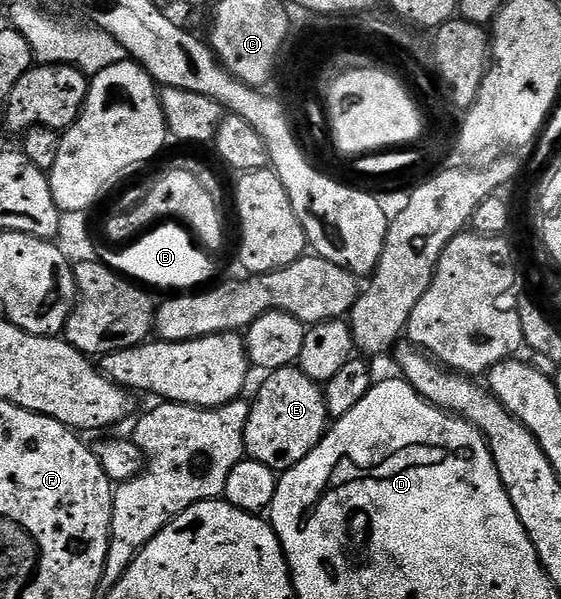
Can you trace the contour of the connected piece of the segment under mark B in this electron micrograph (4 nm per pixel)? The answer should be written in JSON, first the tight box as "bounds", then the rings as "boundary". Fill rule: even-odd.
{"bounds":[108,223,214,291],"boundary":[[[178,223],[159,224],[157,227],[143,232],[137,240],[130,244],[122,247],[127,247],[127,249],[112,254],[108,258],[108,264],[119,274],[125,275],[135,282],[145,283],[147,286],[163,285],[164,288],[170,289],[166,291],[190,291],[206,283],[201,283],[201,281],[208,280],[210,272],[214,269],[213,263],[205,257],[207,254],[199,248],[195,238]],[[142,281],[147,281],[147,283]]]}

